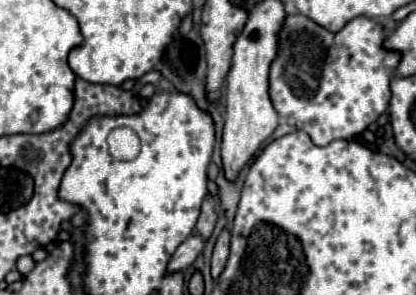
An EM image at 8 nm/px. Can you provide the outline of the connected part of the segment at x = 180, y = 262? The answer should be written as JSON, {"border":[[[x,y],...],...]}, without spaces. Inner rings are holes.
{"border":[[[200,235],[188,237],[188,239],[176,249],[176,253],[172,255],[172,259],[170,259],[170,263],[168,263],[168,275],[186,271],[186,269],[196,261],[196,257],[198,257],[200,253],[202,253],[202,237],[200,237]]]}

